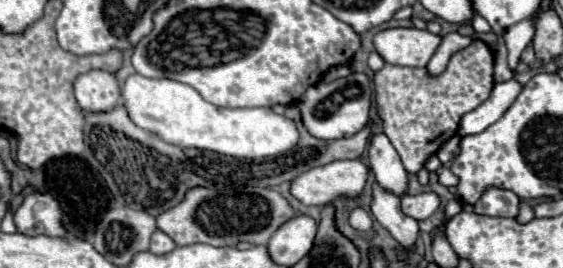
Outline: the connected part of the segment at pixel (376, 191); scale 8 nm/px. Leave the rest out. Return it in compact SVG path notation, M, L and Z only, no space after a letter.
M376 181L372 185L372 215L390 231L390 235L406 249L410 249L418 237L418 221L402 213L400 195L382 189Z

